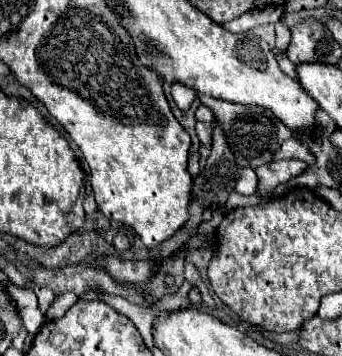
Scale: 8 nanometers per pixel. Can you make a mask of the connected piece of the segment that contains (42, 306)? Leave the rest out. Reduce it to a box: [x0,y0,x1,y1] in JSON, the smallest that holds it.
[31,283,55,314]

